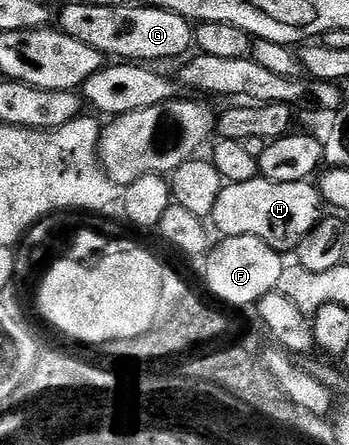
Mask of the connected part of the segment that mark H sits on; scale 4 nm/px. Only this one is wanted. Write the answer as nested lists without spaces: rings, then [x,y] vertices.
[[[257,178],[250,182],[225,184],[214,202],[210,224],[215,231],[217,228],[221,232],[221,237],[253,236],[266,242],[266,246],[274,251],[288,254],[298,247],[306,234],[310,234],[310,230],[314,230],[314,226],[318,226],[325,208],[320,189],[315,183],[306,180],[270,182]]]

